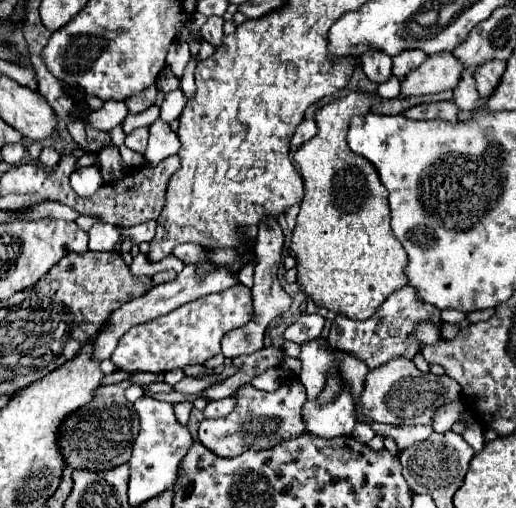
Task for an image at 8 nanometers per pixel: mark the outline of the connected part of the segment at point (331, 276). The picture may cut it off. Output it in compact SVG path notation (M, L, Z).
M444 90L440 94L412 96L412 98L380 98L374 92L350 92L342 98L328 102L314 116L318 132L312 140L304 142L294 154L296 164L300 166L304 178L304 198L300 204L300 214L296 218L296 228L292 234L292 252L298 258L298 282L302 290L318 304L338 314L344 314L352 320L370 318L376 308L394 292L406 286L406 252L394 232L390 228L390 206L388 206L388 190L380 182L380 174L374 164L362 164L362 156L354 154L348 148L346 134L350 128L350 120L356 114L402 114L404 110L422 104L422 102L438 102L452 100L454 90Z

